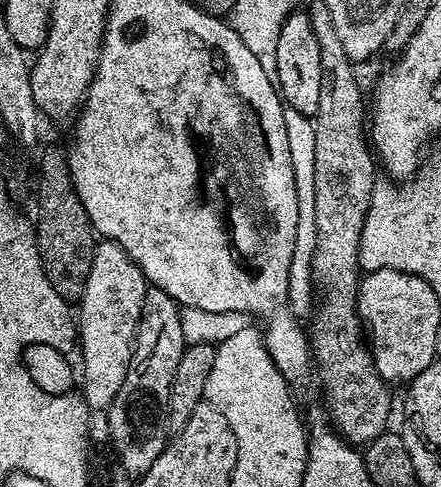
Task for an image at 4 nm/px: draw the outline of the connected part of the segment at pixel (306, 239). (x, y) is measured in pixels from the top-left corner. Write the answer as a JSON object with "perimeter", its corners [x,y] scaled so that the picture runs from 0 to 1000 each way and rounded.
{"perimeter":[[[644,216],[646,273],[655,287],[655,329],[664,329],[664,380],[673,386],[673,485],[664,485],[664,534],[655,540],[655,600],[651,624],[660,643],[680,657],[707,651],[719,626],[710,606],[705,536],[719,509],[719,287],[714,255],[698,236],[673,230],[673,222]]]}

